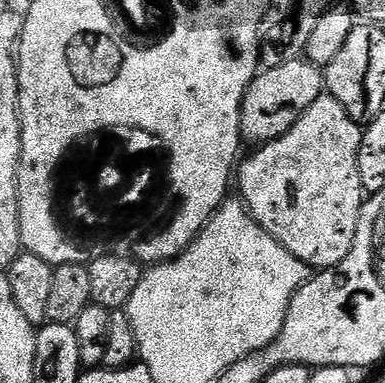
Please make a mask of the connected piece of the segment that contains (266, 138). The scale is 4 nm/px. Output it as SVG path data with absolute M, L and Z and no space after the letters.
M306 57L287 58L275 66L260 69L249 84L243 97L243 111L241 112L242 137L251 144L271 142L275 138L285 136L293 124L325 93L324 71L308 62Z

